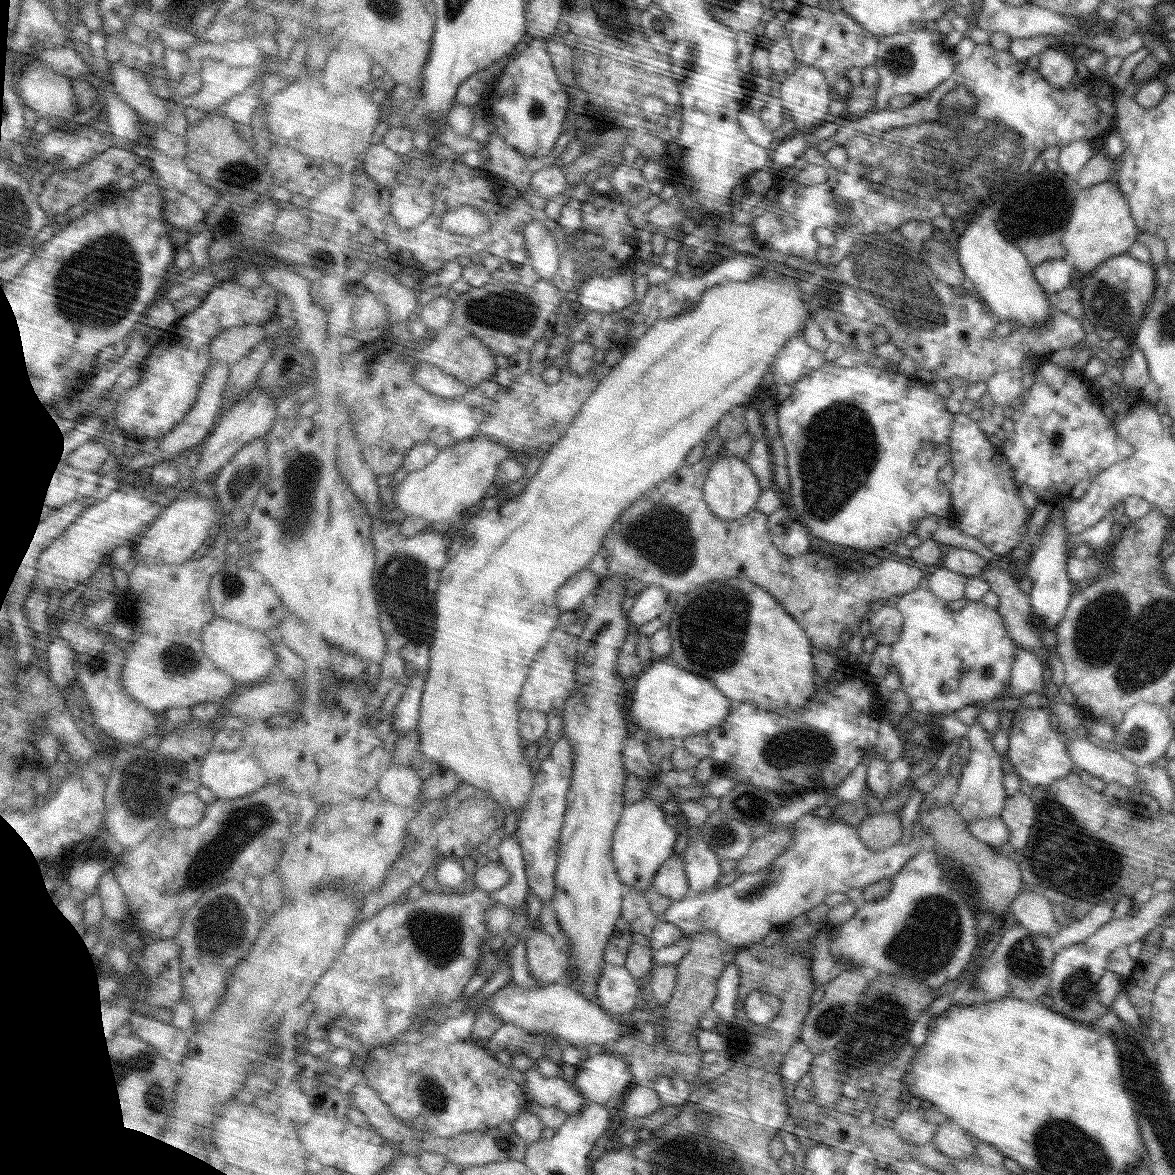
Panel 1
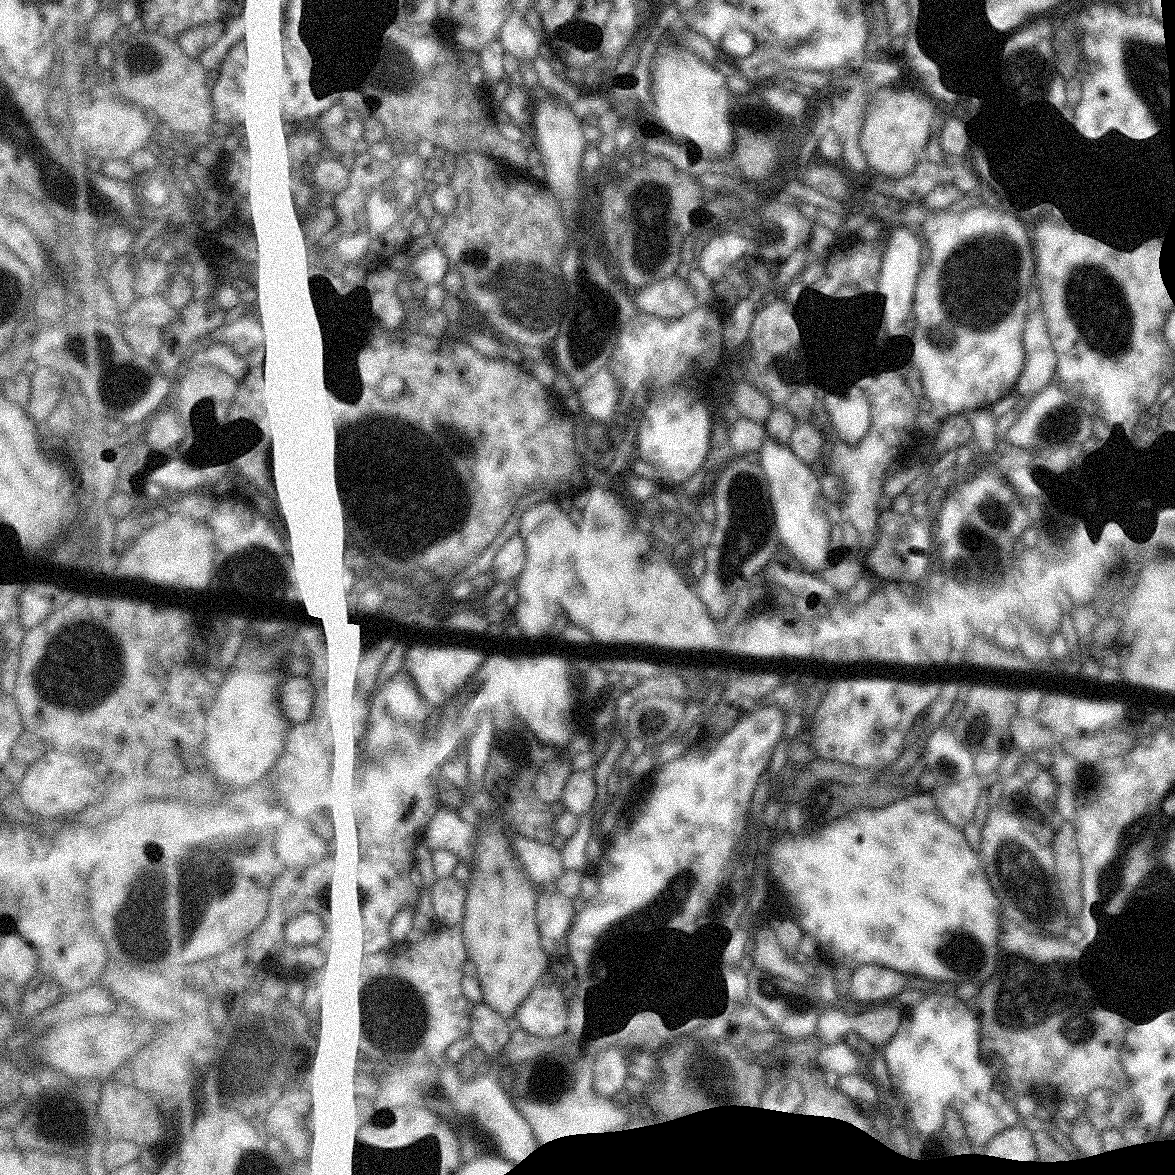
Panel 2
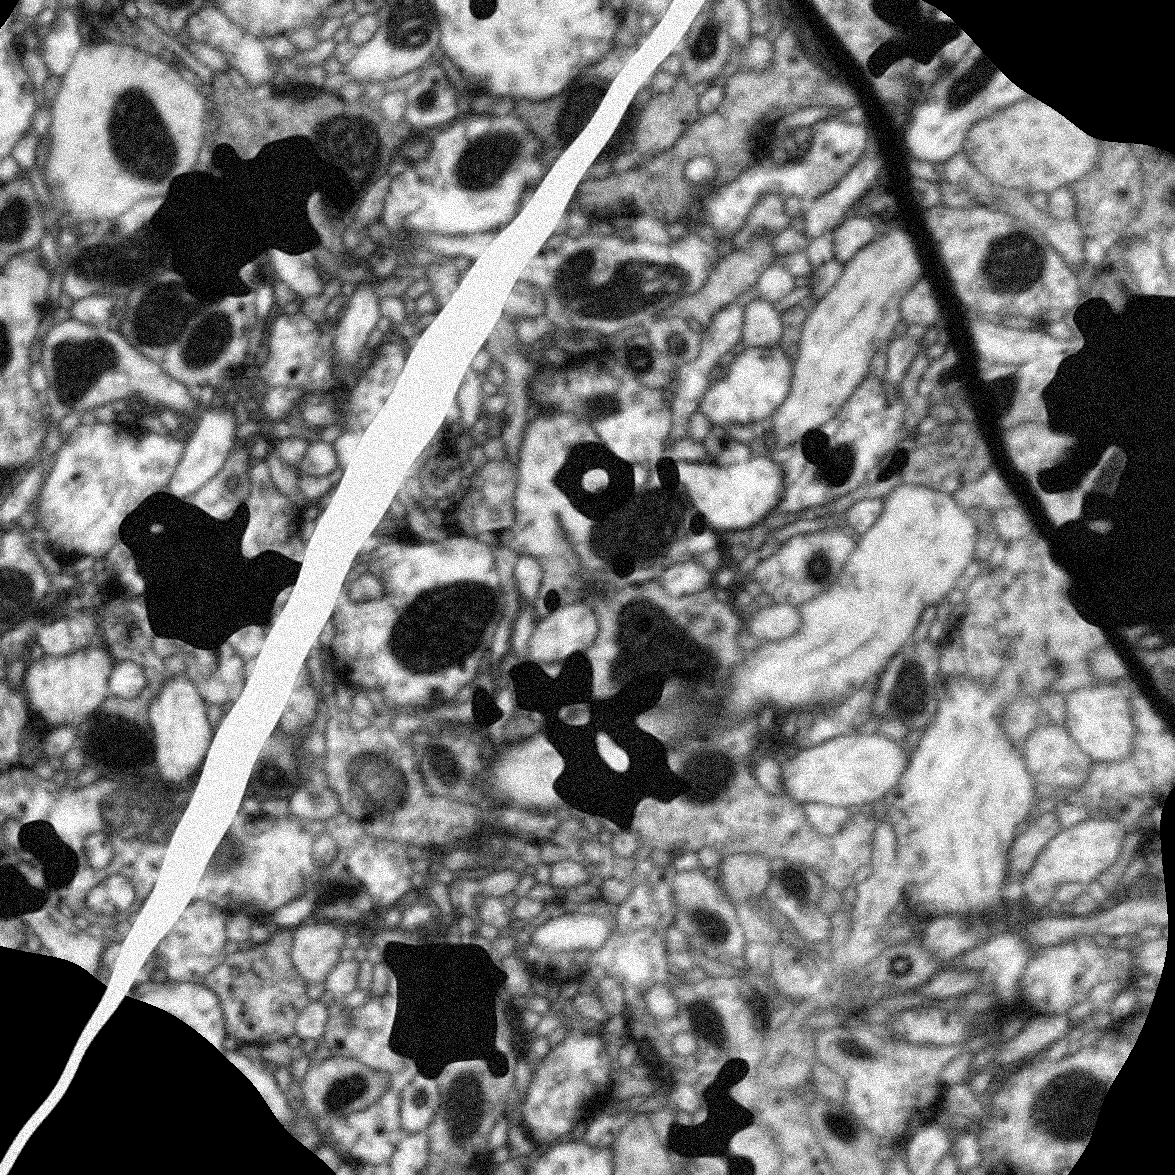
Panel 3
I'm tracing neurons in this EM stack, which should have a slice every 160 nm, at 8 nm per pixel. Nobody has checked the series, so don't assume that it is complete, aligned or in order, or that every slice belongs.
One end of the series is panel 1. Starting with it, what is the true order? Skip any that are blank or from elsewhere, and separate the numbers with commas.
1, 3, 2

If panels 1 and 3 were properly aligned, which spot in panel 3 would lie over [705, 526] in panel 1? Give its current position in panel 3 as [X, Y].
[597, 623]

